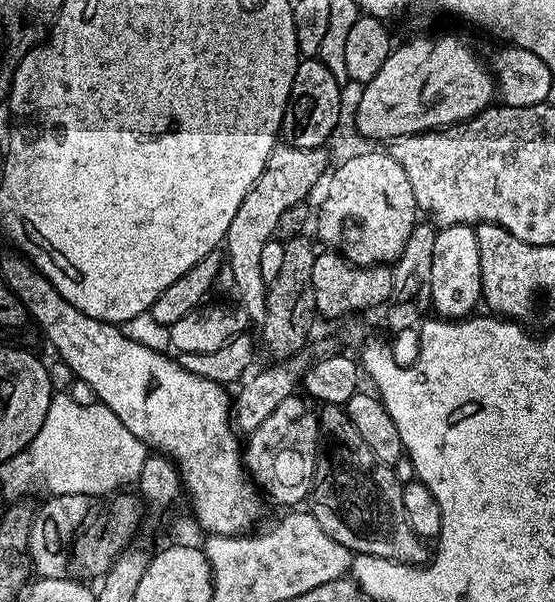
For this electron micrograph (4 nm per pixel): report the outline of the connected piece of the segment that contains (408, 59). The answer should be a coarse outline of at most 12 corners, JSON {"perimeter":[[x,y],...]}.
{"perimeter":[[454,33],[391,48],[354,121],[383,143],[445,129],[496,97]]}

